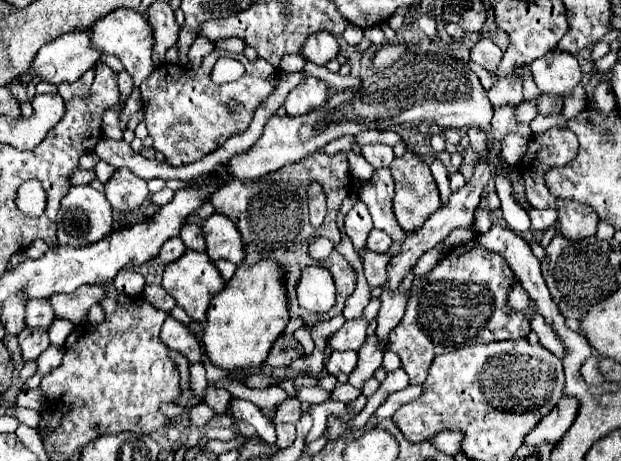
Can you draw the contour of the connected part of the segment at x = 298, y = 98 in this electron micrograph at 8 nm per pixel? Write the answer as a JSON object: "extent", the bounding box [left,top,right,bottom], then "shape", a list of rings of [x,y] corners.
{"extent":[284,76,328,116],"shape":[[[308,76],[302,84],[298,84],[286,98],[284,108],[288,116],[300,116],[316,110],[328,100],[328,88],[322,80]]]}

